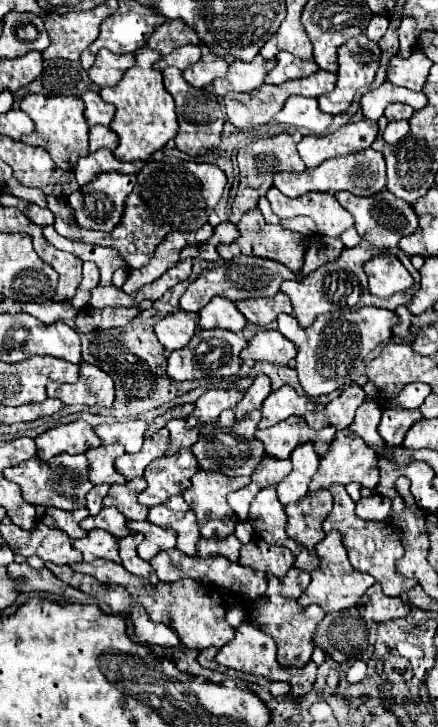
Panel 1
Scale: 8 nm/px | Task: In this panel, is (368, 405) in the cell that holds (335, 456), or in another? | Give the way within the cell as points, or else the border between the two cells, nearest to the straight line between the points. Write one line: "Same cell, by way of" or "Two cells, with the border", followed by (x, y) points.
Two cells, with the border (348, 429), (352, 433), (355, 433), (357, 434), (357, 436), (363, 438), (365, 444), (367, 444), (367, 446), (370, 446), (374, 451), (378, 453)

